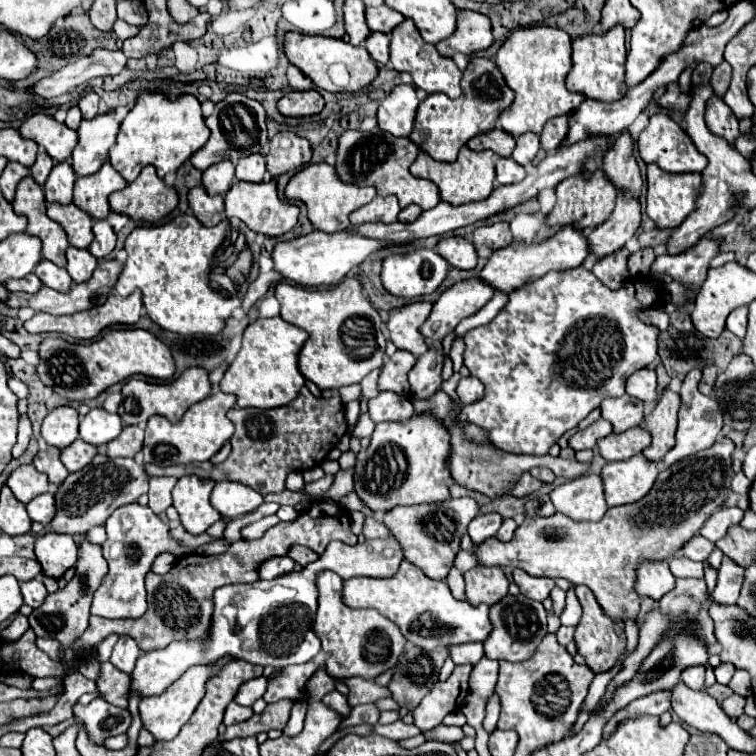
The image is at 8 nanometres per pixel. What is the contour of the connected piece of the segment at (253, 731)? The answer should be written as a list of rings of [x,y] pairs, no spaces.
[[[280,699],[276,703],[270,703],[262,713],[252,715],[248,721],[242,721],[238,725],[230,725],[220,739],[250,737],[250,735],[258,735],[260,731],[282,729],[286,725],[286,721],[290,719],[292,705],[294,705],[292,699]]]

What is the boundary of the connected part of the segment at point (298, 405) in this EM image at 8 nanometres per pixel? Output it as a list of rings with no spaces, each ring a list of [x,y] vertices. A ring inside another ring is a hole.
[[[302,387],[300,395],[276,409],[240,409],[238,405],[228,411],[228,419],[236,425],[236,433],[232,435],[232,453],[220,465],[212,463],[188,463],[176,467],[158,467],[158,465],[144,465],[148,475],[172,475],[182,477],[196,473],[204,479],[214,481],[240,481],[250,485],[260,495],[282,491],[286,475],[294,471],[306,471],[320,465],[328,453],[338,445],[342,435],[346,435],[346,417],[344,417],[344,403],[336,393],[330,399],[314,397],[306,387]]]

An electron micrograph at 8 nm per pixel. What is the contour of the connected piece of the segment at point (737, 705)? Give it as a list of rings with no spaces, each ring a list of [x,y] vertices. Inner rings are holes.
[[[734,693],[734,695],[730,695],[728,699],[724,699],[722,709],[726,711],[726,715],[728,715],[728,717],[736,719],[736,717],[740,717],[740,715],[742,715],[744,703],[746,703],[746,699],[744,699],[742,695],[736,695],[736,693]]]

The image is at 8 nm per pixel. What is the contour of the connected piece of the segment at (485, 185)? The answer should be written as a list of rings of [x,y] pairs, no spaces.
[[[464,145],[458,153],[458,159],[452,163],[442,163],[432,159],[428,153],[420,151],[416,161],[412,163],[410,173],[414,177],[422,177],[422,179],[430,179],[438,185],[440,189],[440,197],[442,201],[448,201],[452,205],[462,205],[462,203],[472,203],[472,201],[482,201],[486,199],[492,189],[494,189],[494,161],[492,161],[494,153],[490,149],[484,151],[470,151],[468,145]]]

